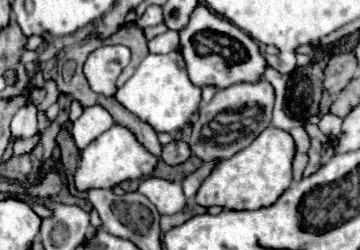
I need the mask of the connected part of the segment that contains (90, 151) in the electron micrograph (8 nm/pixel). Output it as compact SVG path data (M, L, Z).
M114 124L110 130L100 134L94 142L90 142L84 150L80 150L78 168L74 172L74 184L78 192L88 192L94 188L114 188L124 180L146 178L152 174L158 158L144 150L144 146L136 140L136 136L124 128Z

